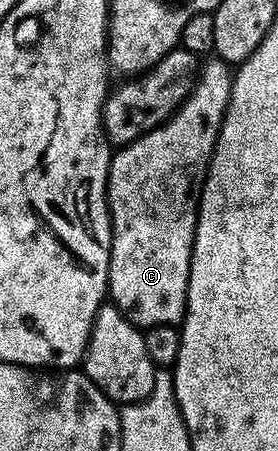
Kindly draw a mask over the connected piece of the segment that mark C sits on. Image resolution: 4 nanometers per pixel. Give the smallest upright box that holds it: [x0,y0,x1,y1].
[108,59,234,331]

